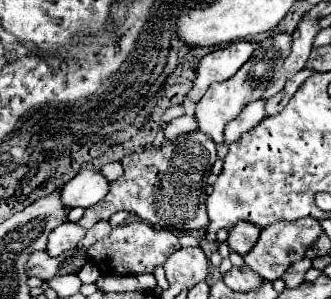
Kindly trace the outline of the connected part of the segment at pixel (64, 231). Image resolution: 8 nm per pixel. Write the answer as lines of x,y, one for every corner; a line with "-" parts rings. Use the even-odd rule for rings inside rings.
67,221
65,225
59,225
57,229
53,229
53,233
49,235
49,243
47,243
45,251
53,257
67,253
67,251
75,251
75,247
85,237
85,233
87,231
79,223

